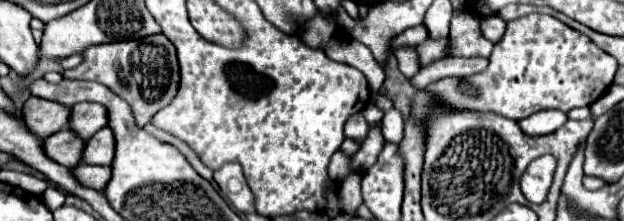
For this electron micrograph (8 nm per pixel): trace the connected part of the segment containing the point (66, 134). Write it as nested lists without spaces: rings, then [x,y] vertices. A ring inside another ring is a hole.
[[[64,128],[56,132],[54,136],[48,136],[42,142],[42,148],[54,162],[80,162],[82,160],[82,150],[84,150],[84,140],[76,136],[70,128]]]

